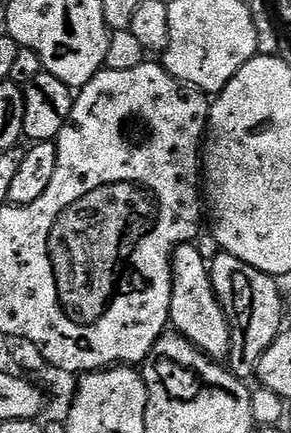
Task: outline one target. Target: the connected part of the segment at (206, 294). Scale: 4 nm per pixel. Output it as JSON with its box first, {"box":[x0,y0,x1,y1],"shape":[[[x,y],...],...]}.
{"box":[170,243,230,358],"shape":[[[197,243],[181,244],[170,258],[172,266],[172,302],[170,324],[173,331],[193,342],[211,358],[226,358],[230,354],[230,323],[216,298],[209,263],[200,258]]]}

